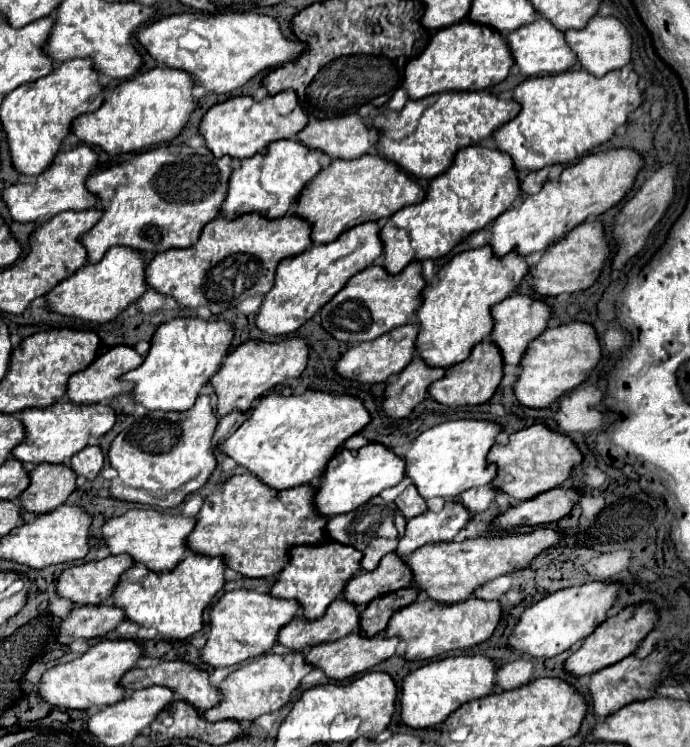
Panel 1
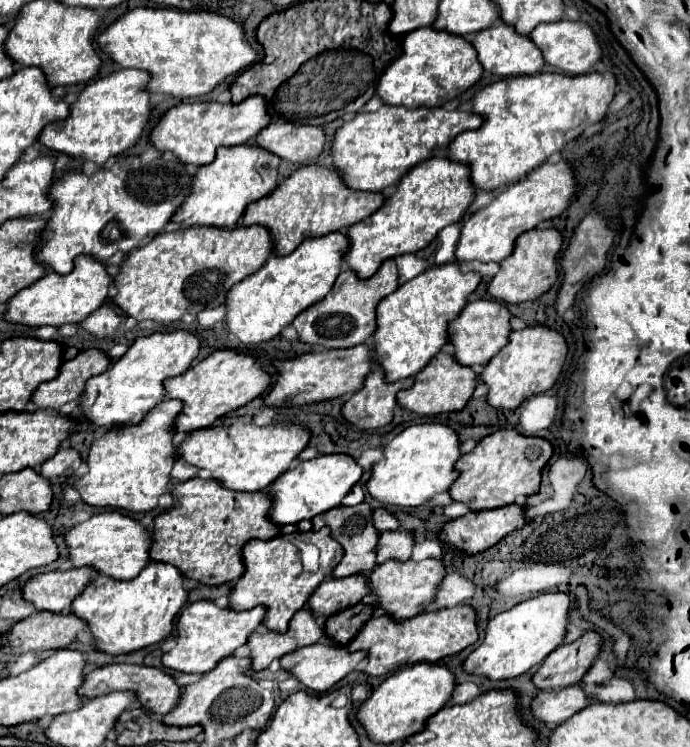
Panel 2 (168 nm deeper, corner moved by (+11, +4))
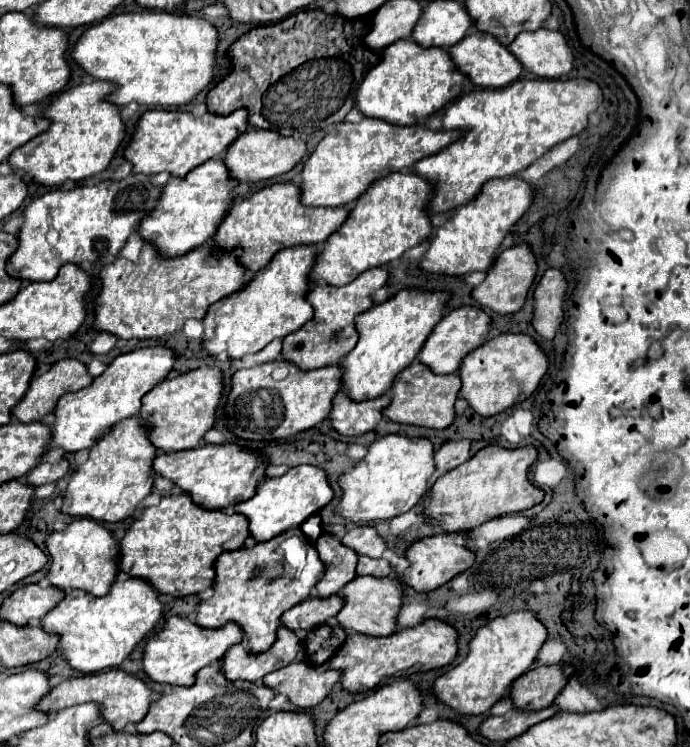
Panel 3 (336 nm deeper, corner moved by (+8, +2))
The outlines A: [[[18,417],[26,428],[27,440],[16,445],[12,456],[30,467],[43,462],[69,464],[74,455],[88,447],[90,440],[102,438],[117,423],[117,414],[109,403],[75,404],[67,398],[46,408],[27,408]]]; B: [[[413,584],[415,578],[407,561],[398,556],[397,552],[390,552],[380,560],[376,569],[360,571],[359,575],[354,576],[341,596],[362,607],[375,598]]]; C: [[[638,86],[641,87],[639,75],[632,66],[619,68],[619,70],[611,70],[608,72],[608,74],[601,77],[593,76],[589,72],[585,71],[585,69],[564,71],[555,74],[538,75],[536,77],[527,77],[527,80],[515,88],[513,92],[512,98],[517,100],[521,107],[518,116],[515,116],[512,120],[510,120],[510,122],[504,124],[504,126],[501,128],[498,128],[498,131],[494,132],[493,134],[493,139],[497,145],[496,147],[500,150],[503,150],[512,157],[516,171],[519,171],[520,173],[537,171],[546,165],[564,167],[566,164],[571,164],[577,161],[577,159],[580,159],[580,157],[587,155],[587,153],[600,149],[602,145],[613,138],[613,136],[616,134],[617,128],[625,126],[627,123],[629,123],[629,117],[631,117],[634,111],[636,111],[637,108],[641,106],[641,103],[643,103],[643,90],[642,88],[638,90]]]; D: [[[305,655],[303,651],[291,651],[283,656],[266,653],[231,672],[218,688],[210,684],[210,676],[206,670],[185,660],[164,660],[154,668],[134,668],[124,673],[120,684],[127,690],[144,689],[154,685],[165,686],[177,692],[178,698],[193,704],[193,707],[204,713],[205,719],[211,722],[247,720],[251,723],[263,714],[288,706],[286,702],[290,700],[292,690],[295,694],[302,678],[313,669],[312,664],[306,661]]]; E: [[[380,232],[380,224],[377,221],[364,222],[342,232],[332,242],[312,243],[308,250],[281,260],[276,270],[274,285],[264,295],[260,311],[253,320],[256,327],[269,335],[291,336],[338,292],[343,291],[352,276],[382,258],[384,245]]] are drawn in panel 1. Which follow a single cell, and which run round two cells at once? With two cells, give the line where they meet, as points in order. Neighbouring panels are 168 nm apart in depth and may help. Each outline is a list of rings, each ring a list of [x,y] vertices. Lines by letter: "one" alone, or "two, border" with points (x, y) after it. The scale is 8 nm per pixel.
A: one
B: one
C: one
D: two, border (218, 688), (220, 700), (202, 712)
E: one

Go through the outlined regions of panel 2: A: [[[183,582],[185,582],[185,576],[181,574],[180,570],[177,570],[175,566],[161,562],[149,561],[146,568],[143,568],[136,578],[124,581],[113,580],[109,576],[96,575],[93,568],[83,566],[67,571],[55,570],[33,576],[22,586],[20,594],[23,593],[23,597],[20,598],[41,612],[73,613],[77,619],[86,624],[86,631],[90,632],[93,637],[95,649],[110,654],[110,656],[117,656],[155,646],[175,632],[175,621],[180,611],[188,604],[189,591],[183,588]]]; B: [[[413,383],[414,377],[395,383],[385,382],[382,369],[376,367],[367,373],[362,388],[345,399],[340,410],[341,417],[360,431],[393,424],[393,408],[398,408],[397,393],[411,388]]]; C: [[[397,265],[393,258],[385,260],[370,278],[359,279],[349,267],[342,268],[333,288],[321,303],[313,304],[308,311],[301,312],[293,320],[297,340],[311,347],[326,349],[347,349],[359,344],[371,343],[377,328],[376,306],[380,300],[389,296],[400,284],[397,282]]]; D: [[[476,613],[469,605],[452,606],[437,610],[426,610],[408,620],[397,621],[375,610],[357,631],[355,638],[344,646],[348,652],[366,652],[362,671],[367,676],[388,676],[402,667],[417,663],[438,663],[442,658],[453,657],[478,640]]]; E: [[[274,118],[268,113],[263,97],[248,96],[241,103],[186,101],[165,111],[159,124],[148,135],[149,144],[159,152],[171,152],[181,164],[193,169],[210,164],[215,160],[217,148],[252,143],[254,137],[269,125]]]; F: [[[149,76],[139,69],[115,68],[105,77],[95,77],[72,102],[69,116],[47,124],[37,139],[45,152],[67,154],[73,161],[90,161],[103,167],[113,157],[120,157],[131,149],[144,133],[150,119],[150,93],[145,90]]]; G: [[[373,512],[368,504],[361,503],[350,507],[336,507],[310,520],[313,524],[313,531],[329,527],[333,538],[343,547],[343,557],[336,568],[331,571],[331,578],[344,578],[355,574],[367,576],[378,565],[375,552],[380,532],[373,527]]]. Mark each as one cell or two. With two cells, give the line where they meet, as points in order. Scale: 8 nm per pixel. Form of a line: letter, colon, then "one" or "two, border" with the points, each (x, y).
A: two, border (95, 575), (72, 600), (69, 608), (70, 612)
B: one
C: one
D: one
E: one
F: one
G: one

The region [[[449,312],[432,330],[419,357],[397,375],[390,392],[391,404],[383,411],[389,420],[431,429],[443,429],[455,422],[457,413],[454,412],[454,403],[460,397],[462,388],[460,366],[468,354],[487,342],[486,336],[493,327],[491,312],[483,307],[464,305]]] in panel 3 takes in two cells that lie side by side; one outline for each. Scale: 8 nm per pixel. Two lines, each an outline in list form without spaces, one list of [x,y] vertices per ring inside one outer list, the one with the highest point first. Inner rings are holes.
[[[459,306],[443,315],[442,320],[432,330],[419,354],[419,362],[431,367],[436,374],[448,375],[459,373],[462,361],[479,346],[483,346],[488,332],[493,329],[491,312],[476,306]]]
[[[419,359],[413,360],[404,372],[397,375],[397,380],[391,388],[391,404],[384,408],[383,415],[395,423],[411,424],[431,429],[443,429],[455,422],[457,413],[454,406],[460,389],[462,379],[459,373],[440,375],[431,367],[426,366]]]

